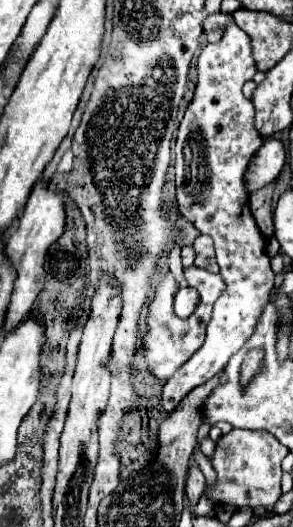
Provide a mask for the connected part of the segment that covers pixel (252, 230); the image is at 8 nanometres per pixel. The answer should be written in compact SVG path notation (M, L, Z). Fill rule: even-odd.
M228 24L228 28L224 30L224 38L216 44L206 44L198 56L194 94L178 128L178 138L174 144L174 172L176 172L174 182L176 182L178 212L188 222L192 222L198 232L208 234L214 240L220 276L226 282L226 290L214 304L214 314L208 324L208 334L202 348L184 366L180 366L176 374L163 386L161 404L168 413L176 409L192 388L216 376L228 364L230 356L242 348L242 344L256 330L256 320L260 312L264 312L264 304L268 304L270 290L274 286L274 272L270 268L270 258L264 248L266 240L250 212L250 204L248 204L250 198L248 198L248 190L244 188L244 174L250 164L250 158L262 146L262 136L256 132L256 126L252 124L254 106L242 94L244 82L252 80L256 72L258 68L256 62L252 60L252 46L248 34L242 32L236 24Z

